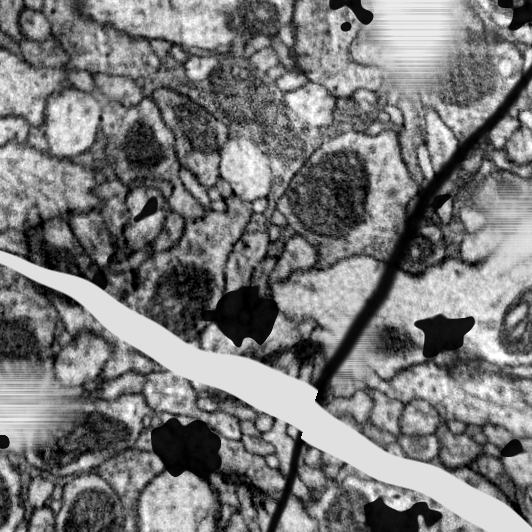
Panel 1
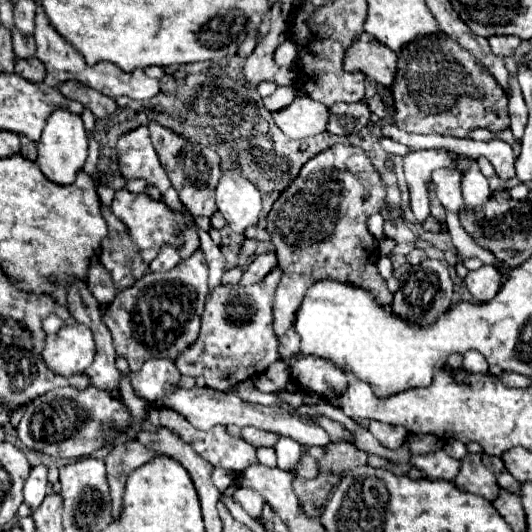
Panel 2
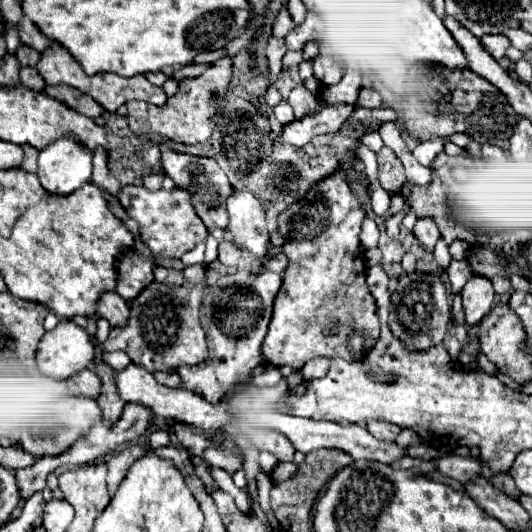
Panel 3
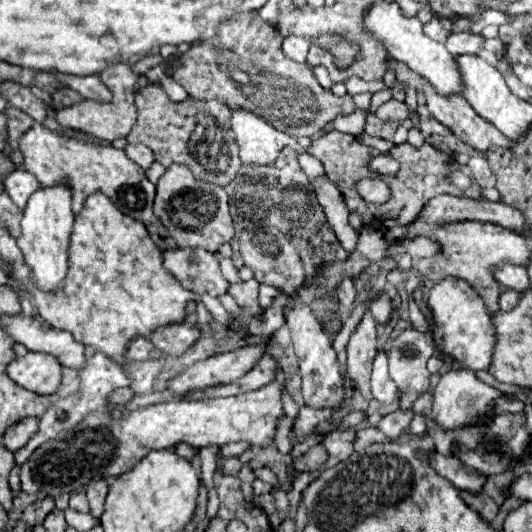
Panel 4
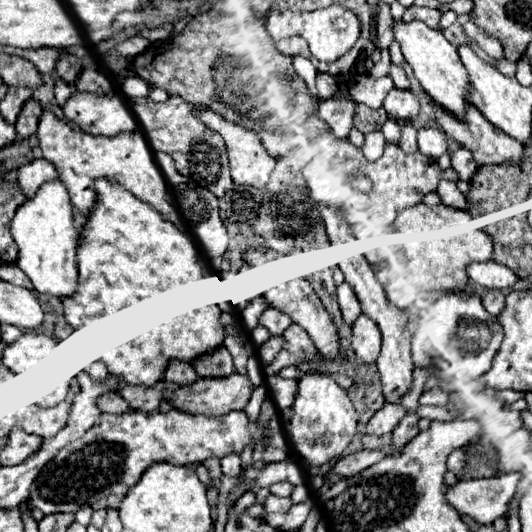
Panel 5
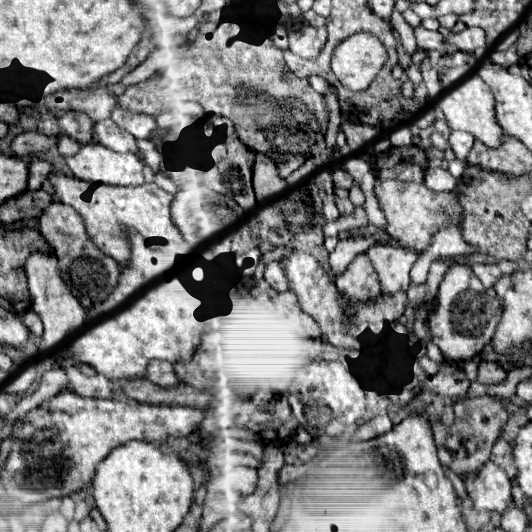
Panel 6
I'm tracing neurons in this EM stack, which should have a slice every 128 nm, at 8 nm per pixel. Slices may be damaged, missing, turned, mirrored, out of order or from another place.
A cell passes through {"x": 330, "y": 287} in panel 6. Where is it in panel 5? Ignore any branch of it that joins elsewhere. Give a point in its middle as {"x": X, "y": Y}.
{"x": 286, "y": 291}

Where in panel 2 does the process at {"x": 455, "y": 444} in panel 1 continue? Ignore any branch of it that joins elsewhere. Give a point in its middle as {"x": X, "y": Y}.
{"x": 475, "y": 478}

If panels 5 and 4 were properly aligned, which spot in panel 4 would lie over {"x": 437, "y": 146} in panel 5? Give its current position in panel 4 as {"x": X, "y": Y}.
{"x": 450, "y": 157}

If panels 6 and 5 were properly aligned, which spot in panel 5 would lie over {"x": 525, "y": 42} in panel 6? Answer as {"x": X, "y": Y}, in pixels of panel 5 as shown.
{"x": 518, "y": 35}

